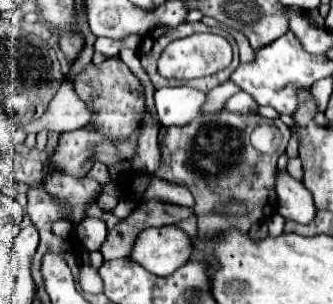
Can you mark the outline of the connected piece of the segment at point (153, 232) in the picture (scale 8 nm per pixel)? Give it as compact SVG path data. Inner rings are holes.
M176 225L150 227L138 235L130 259L154 275L166 277L190 261L194 253L192 239L192 235Z

